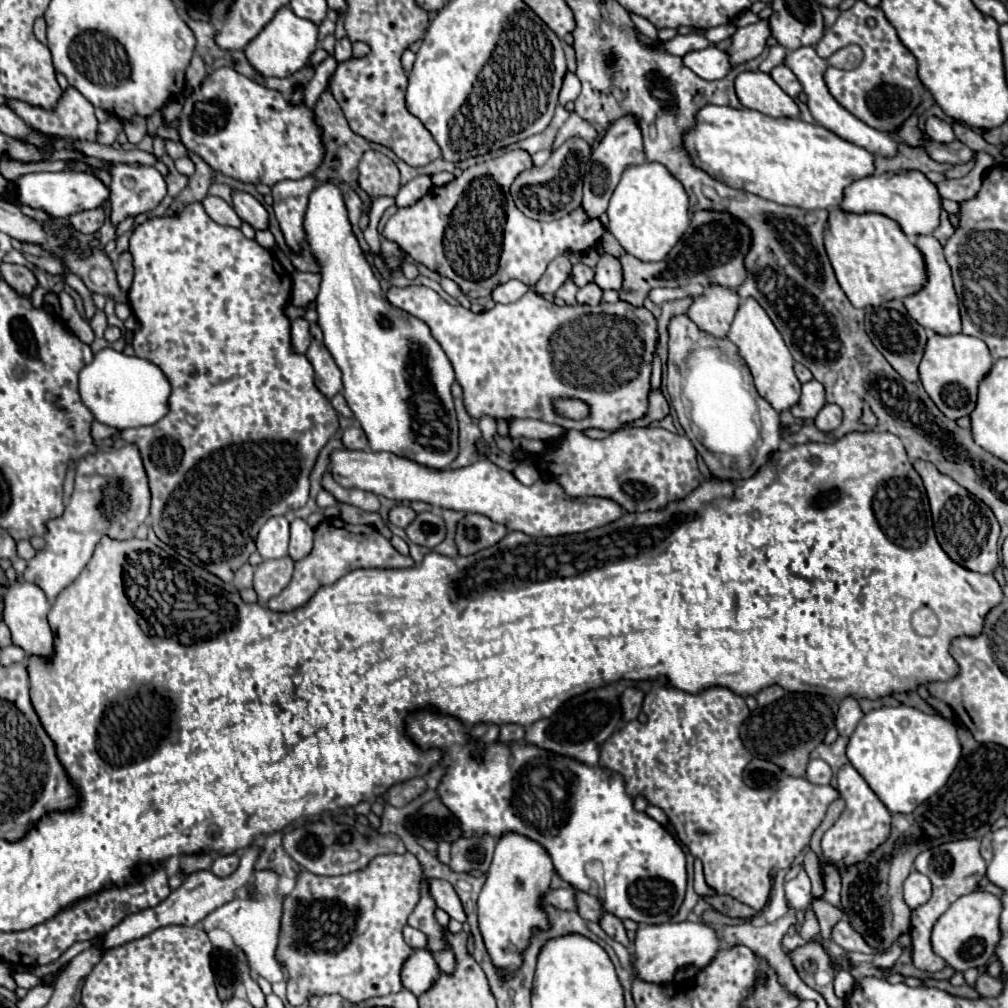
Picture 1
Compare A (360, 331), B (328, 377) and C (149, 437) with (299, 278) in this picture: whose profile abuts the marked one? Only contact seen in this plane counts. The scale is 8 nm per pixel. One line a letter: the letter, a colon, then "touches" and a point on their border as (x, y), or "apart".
A: touches (319, 284)
B: apart
C: touches (291, 287)

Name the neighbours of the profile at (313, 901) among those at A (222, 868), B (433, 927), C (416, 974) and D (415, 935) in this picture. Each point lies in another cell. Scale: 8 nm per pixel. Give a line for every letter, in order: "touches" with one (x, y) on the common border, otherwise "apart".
A: apart
B: touches (417, 902)
C: touches (401, 968)
D: touches (404, 939)

